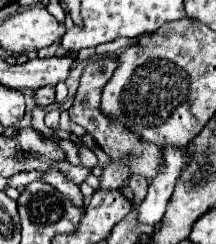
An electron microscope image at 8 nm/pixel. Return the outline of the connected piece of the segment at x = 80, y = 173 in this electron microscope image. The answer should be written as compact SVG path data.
M57 162L57 168L59 168L69 180L73 180L77 186L81 186L81 184L87 180L87 176L91 174L91 168L73 166L73 164L69 164L69 162Z

